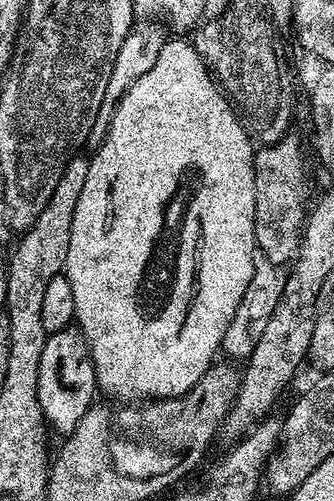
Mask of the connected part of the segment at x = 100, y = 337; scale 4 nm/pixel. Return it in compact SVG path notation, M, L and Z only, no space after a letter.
M168 39L166 43L164 43L161 54L157 54L157 62L153 62L153 70L141 74L141 78L137 78L137 82L133 82L133 86L129 86L129 90L125 90L125 94L117 102L117 106L113 110L113 118L107 127L105 138L94 149L95 157L90 157L89 174L85 174L85 186L81 190L81 198L77 198L77 210L73 210L73 222L69 230L69 254L67 255L67 263L65 265L65 275L69 282L69 286L73 286L73 302L75 303L74 323L77 325L78 331L82 332L83 336L87 339L87 349L91 352L91 361L95 367L95 383L98 391L102 393L102 395L104 392L104 394L107 395L104 397L107 398L115 398L111 396L120 396L120 401L123 402L146 402L152 398L166 398L185 394L201 379L201 377L203 377L205 370L209 370L211 365L216 363L217 357L220 355L223 347L225 330L229 326L229 322L233 322L233 314L237 314L237 306L241 302L241 297L245 295L245 290L249 286L249 278L253 278L253 266L255 265L255 258L257 255L255 231L253 230L253 206L255 205L253 178L255 177L256 145L243 128L243 123L239 120L239 113L235 111L231 101L227 99L218 83L213 79L206 62L197 54L194 43L187 41L186 44L186 42L183 41L186 39L175 39L179 40Z

